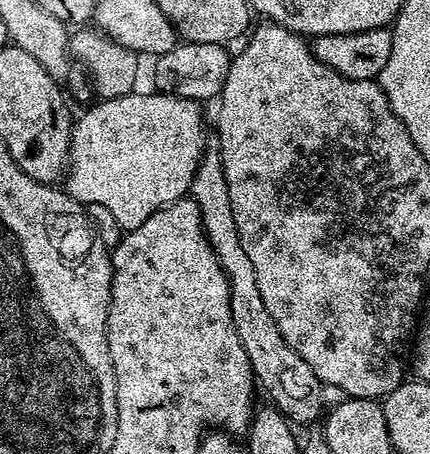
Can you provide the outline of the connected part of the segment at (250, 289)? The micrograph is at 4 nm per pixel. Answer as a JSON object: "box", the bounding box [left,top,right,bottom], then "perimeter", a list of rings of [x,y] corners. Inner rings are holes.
{"box":[189,149,323,423],"perimeter":[[[206,149],[193,183],[189,186],[189,194],[199,208],[207,240],[213,245],[213,251],[217,253],[219,264],[229,281],[231,318],[239,336],[239,344],[243,344],[243,352],[247,352],[247,360],[251,360],[256,385],[265,389],[265,394],[269,397],[266,399],[290,423],[315,421],[321,414],[321,406],[323,407],[323,383],[317,379],[315,372],[311,372],[311,364],[307,364],[307,360],[303,360],[303,356],[299,356],[299,352],[295,352],[295,348],[291,348],[287,340],[283,340],[279,324],[271,320],[271,312],[267,312],[267,304],[263,304],[259,284],[255,281],[255,268],[251,265],[247,252],[243,252],[243,244],[235,228],[235,216],[231,212],[231,196],[227,196],[227,176],[223,172],[220,149]]]}

